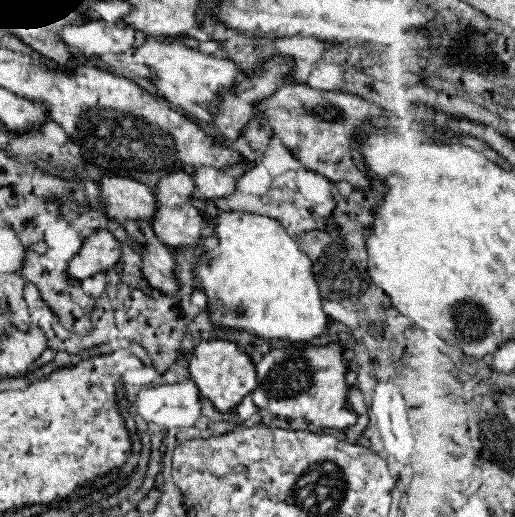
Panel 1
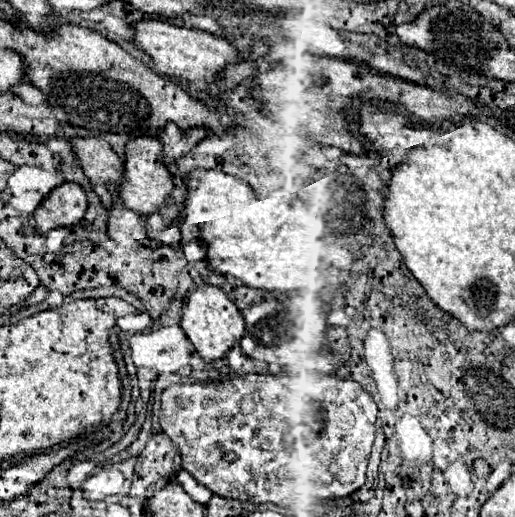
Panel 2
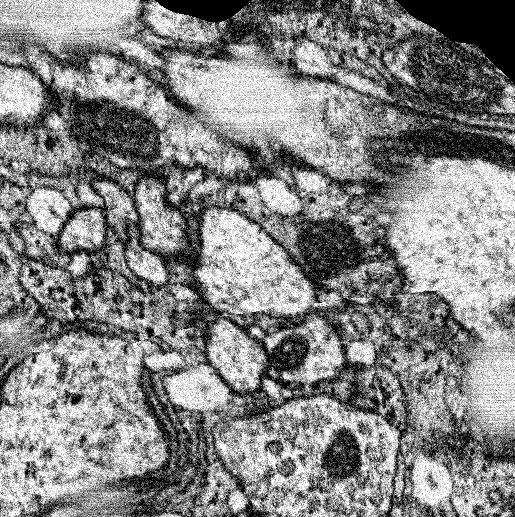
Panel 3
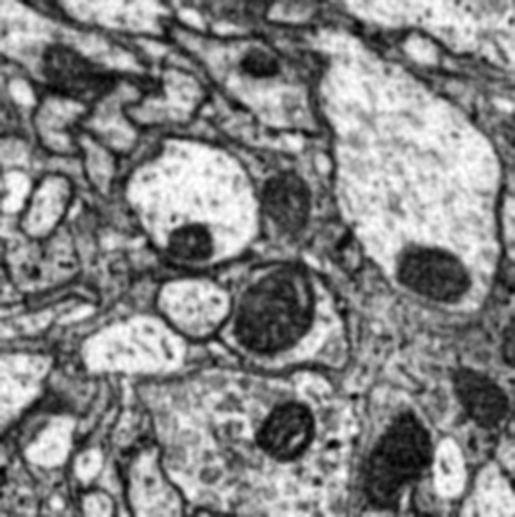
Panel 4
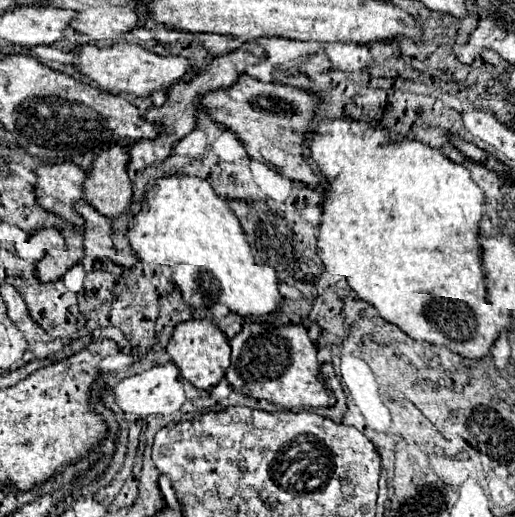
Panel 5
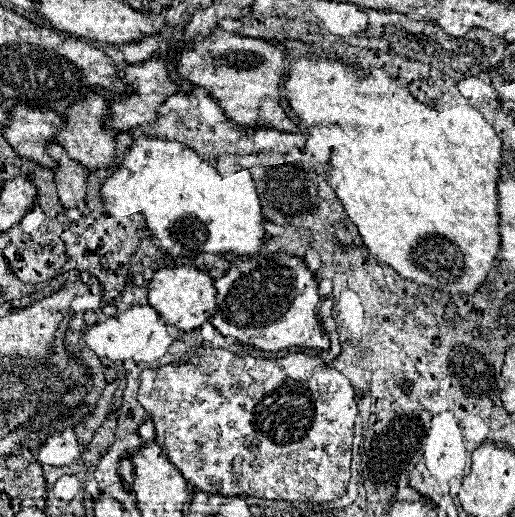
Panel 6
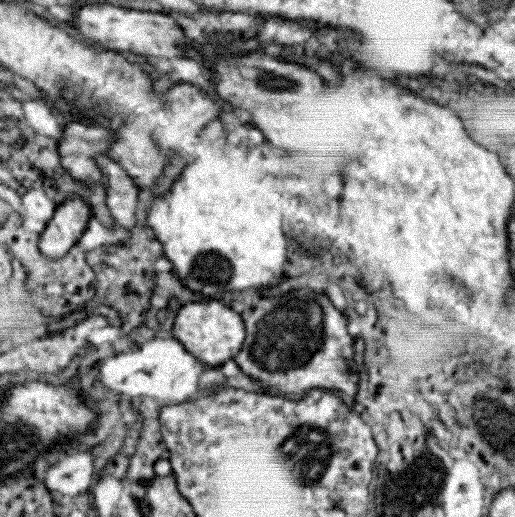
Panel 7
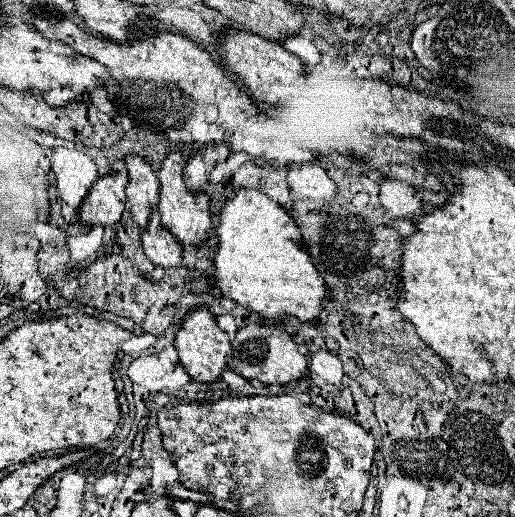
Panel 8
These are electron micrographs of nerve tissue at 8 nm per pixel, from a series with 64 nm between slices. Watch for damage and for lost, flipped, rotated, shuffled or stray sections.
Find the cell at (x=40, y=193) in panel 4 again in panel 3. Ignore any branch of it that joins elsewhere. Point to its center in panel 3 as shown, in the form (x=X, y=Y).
(x=87, y=231)

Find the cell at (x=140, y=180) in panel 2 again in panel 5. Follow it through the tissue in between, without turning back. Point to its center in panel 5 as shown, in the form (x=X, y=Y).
(x=107, y=186)

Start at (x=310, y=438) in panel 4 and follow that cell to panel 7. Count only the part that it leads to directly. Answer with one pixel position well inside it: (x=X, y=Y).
(x=295, y=473)

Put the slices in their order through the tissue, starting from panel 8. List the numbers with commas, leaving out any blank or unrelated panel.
8, 3, 2, 1, 5, 6, 7, 4

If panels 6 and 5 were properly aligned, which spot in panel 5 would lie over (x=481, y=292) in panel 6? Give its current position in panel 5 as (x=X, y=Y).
(x=493, y=346)

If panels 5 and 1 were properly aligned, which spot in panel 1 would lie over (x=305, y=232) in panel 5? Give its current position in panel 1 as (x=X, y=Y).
(x=347, y=231)

